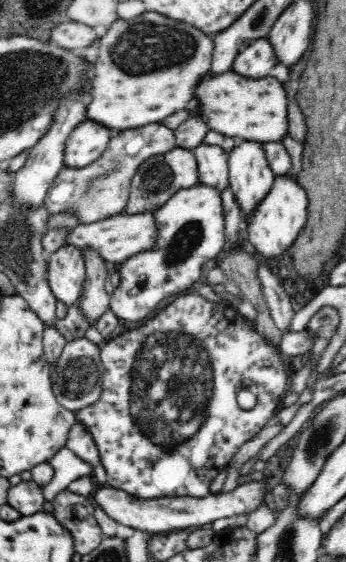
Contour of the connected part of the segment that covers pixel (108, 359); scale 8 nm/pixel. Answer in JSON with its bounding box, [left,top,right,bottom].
[75,291,289,501]

